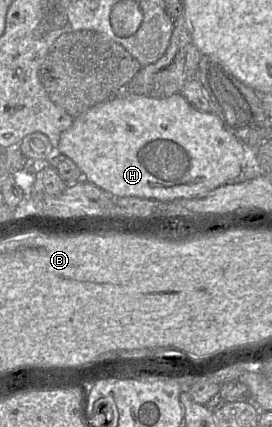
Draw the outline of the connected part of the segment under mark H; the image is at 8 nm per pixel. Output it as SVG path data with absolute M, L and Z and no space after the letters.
M177 93L164 98L152 98L147 96L111 97L100 102L81 113L73 120L72 125L61 133L58 150L61 154L70 158L81 170L82 179L88 181L100 189L117 197L136 197L158 201L174 201L177 199L194 199L203 197L212 190L225 185L233 184L242 171L242 162L247 157L247 147L234 135L228 132L219 117L214 113L205 113L196 109L187 99Z

